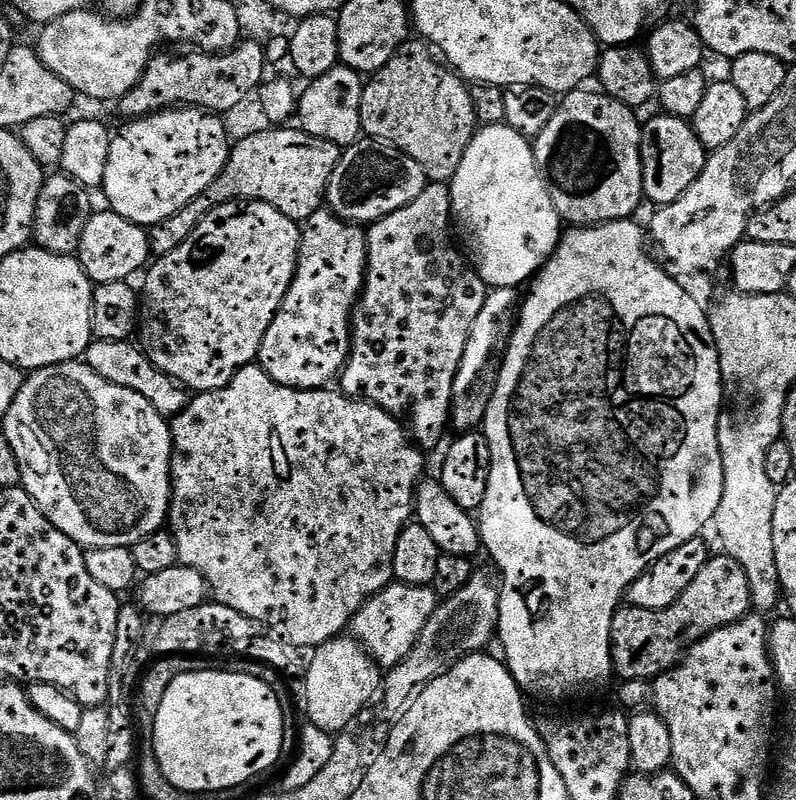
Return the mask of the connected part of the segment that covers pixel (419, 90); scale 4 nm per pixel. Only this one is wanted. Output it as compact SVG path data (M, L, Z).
M408 51L397 52L382 70L371 73L372 81L364 84L360 126L365 137L393 144L401 157L418 162L429 181L448 182L478 131L476 100L455 71L436 68L431 51Z

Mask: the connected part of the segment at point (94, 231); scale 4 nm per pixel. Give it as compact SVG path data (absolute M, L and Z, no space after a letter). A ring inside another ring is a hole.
M111 210L93 211L92 217L86 222L86 230L82 230L80 247L78 249L78 259L80 265L86 270L86 274L92 279L93 285L119 284L131 281L132 275L143 269L150 260L150 236L145 229L138 224L131 224L126 218L122 218L117 212Z

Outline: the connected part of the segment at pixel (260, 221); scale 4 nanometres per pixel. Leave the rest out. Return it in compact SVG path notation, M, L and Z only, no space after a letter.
M257 200L225 202L215 205L211 210L213 212L209 216L201 215L199 217L196 229L185 238L182 246L178 246L173 252L167 252L165 256L159 257L155 261L156 265L153 263L147 269L149 272L148 277L144 280L144 292L142 288L142 295L138 300L139 347L153 366L172 377L177 384L196 394L218 390L222 386L226 386L234 378L238 369L245 368L247 364L253 363L259 357L262 338L266 338L266 330L270 330L274 318L280 314L282 302L290 290L292 279L296 276L296 263L302 247L302 241L300 241L301 225L295 220L286 218L286 214L282 214L282 210L278 210L266 202L258 202Z

